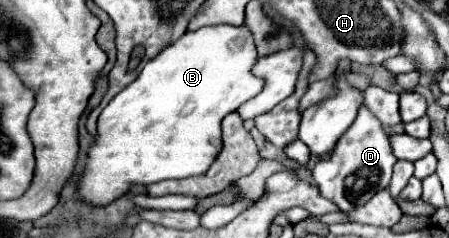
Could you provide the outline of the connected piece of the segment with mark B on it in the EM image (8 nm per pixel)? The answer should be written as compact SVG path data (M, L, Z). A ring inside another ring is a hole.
M213 25L187 31L179 41L151 59L141 75L111 99L97 121L97 135L87 153L87 163L77 179L77 197L91 207L107 207L127 195L133 185L151 185L163 179L203 175L221 151L221 119L263 89L263 81L251 75L257 51L251 33L241 27Z

